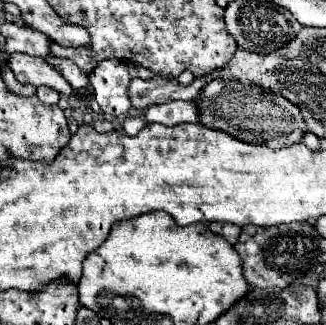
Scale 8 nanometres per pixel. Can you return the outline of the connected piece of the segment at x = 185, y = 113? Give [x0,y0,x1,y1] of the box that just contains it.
[146,102,198,126]

